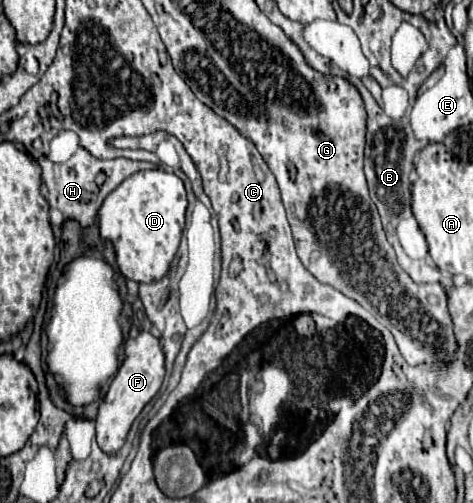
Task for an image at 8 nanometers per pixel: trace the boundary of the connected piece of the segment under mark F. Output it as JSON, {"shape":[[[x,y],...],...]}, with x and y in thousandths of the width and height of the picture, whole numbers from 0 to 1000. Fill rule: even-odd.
{"shape":[[[304,656],[288,672],[266,676],[262,696],[266,696],[266,716],[258,720],[254,736],[245,740],[245,748],[233,763],[233,775],[220,787],[220,795],[207,811],[207,827],[203,827],[203,875],[207,875],[207,887],[224,903],[241,903],[258,891],[279,839],[292,831],[300,811],[334,783],[347,744],[351,744],[351,732],[347,732],[351,708],[338,688],[338,676],[321,660]]]}

